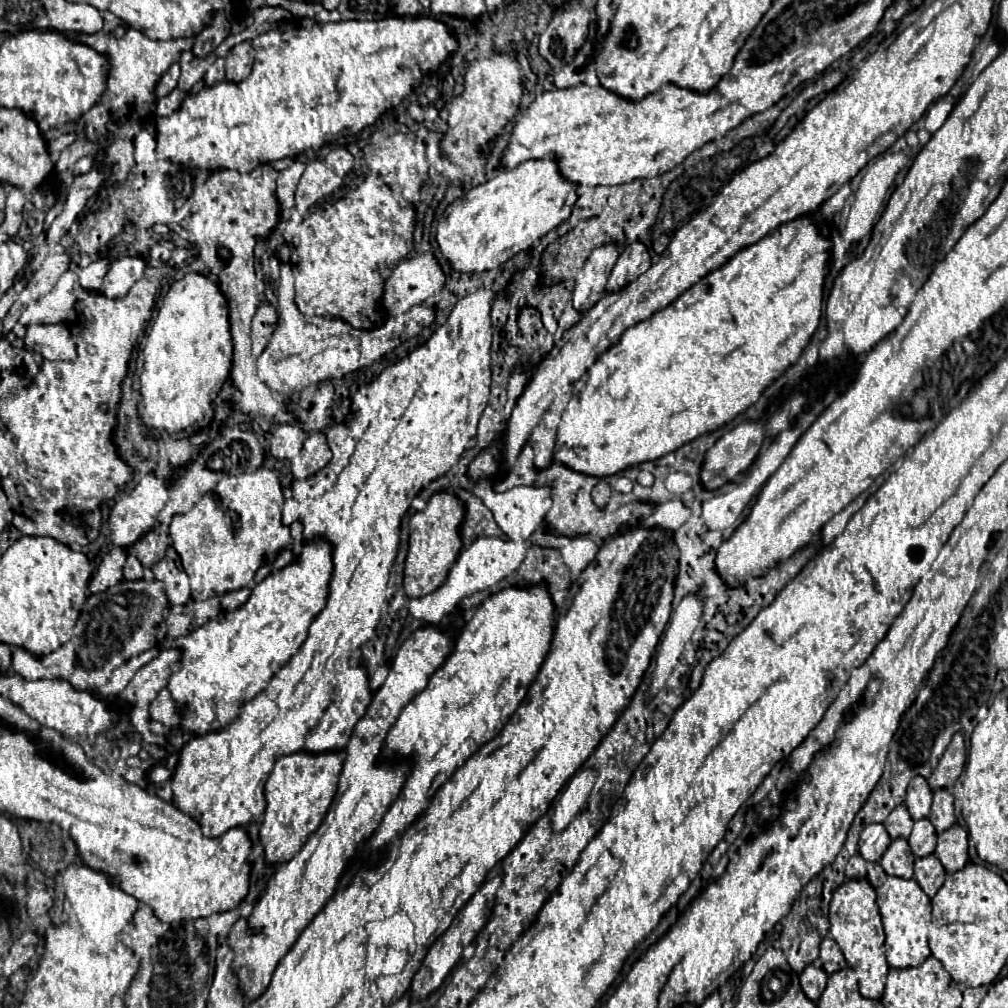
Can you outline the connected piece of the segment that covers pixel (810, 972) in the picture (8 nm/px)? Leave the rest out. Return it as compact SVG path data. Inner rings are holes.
M806 966L800 974L800 988L810 1002L816 1002L826 986L826 974L816 966Z

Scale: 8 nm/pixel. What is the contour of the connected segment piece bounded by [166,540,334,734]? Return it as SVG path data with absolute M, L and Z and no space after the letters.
M324 540L306 542L296 558L296 562L272 570L262 582L258 582L254 588L250 588L248 600L228 612L222 612L220 618L210 620L202 626L198 626L192 634L184 636L182 640L174 640L172 646L176 646L182 654L182 666L176 674L172 674L166 682L166 688L172 696L172 700L184 708L186 718L194 716L194 720L184 720L182 730L190 734L202 734L208 728L218 728L234 718L238 708L252 700L254 694L262 692L268 680L296 654L300 644L304 642L310 624L326 606L326 598L330 594L330 578L334 578L334 564L332 564L332 546Z

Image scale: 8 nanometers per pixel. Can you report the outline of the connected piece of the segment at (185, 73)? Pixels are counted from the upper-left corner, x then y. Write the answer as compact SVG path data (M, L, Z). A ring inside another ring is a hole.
M192 58L188 64L182 64L182 76L180 76L180 88L190 88L204 76L204 60Z

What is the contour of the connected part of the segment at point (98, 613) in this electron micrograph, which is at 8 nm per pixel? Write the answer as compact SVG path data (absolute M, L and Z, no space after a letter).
M144 578L122 580L122 582L118 582L118 586L112 586L104 594L88 596L82 618L80 618L78 626L74 628L74 638L68 644L60 646L56 652L50 652L44 656L30 656L22 648L14 648L12 650L12 672L22 680L42 680L42 678L64 680L64 682L70 682L70 686L76 690L92 692L94 688L100 688L102 684L106 684L106 680L110 678L110 672L118 664L148 650L150 646L154 646L158 624L162 624L162 620L164 620L162 614L164 614L166 606L168 606L168 596L166 596L166 588L162 582L158 582L158 580L148 582Z

